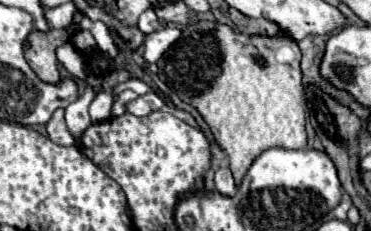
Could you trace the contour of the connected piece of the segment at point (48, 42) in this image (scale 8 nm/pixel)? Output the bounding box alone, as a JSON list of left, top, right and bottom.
[24,28,68,84]

